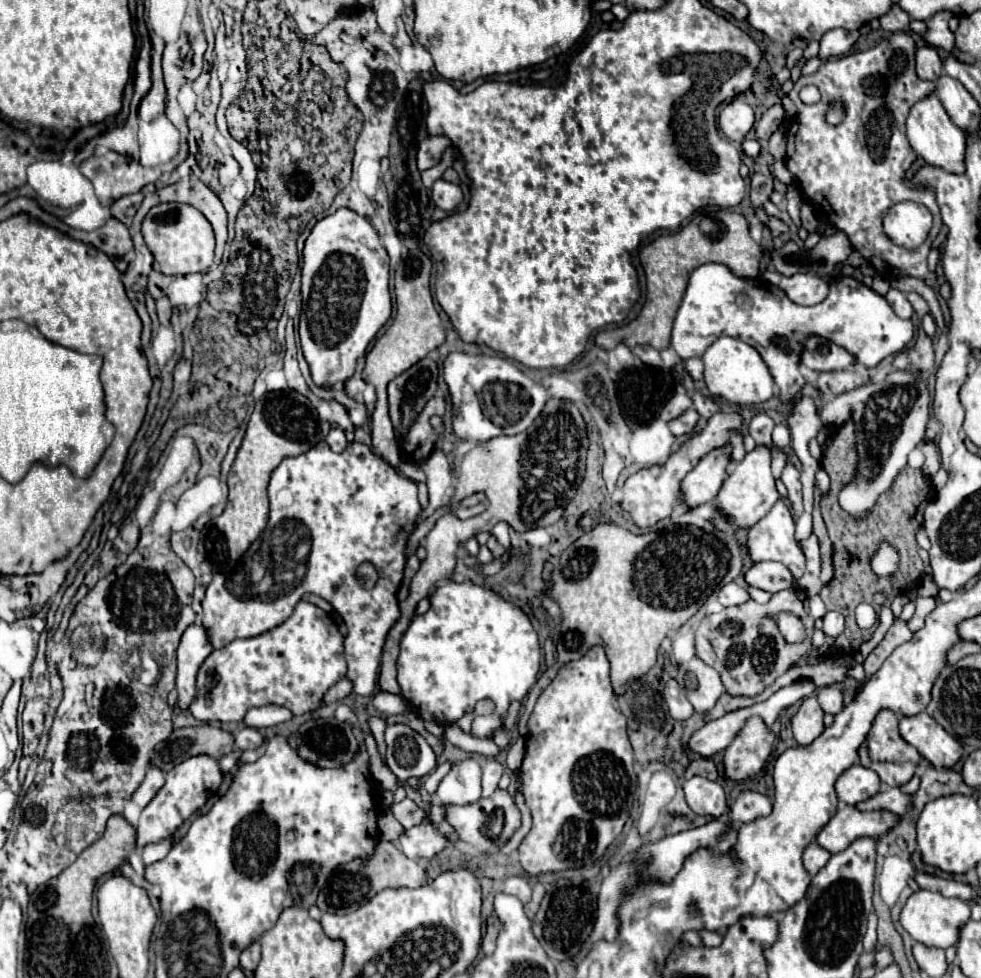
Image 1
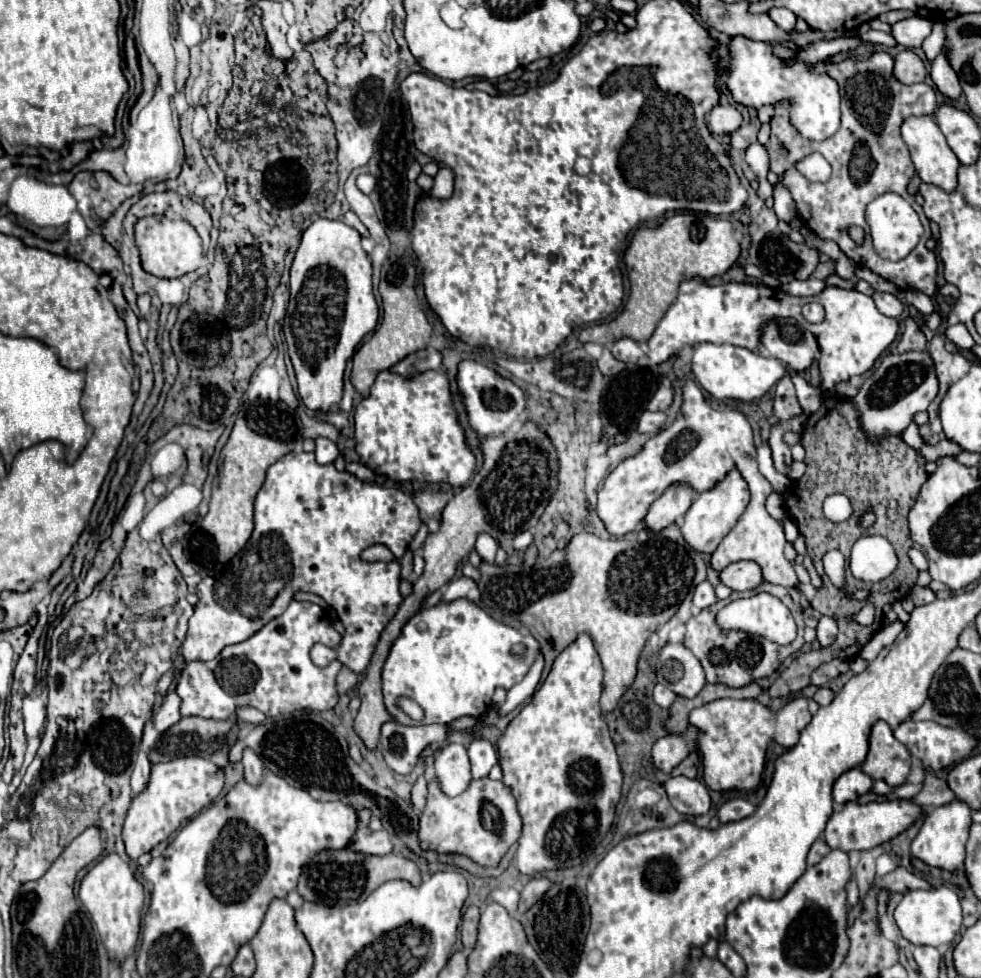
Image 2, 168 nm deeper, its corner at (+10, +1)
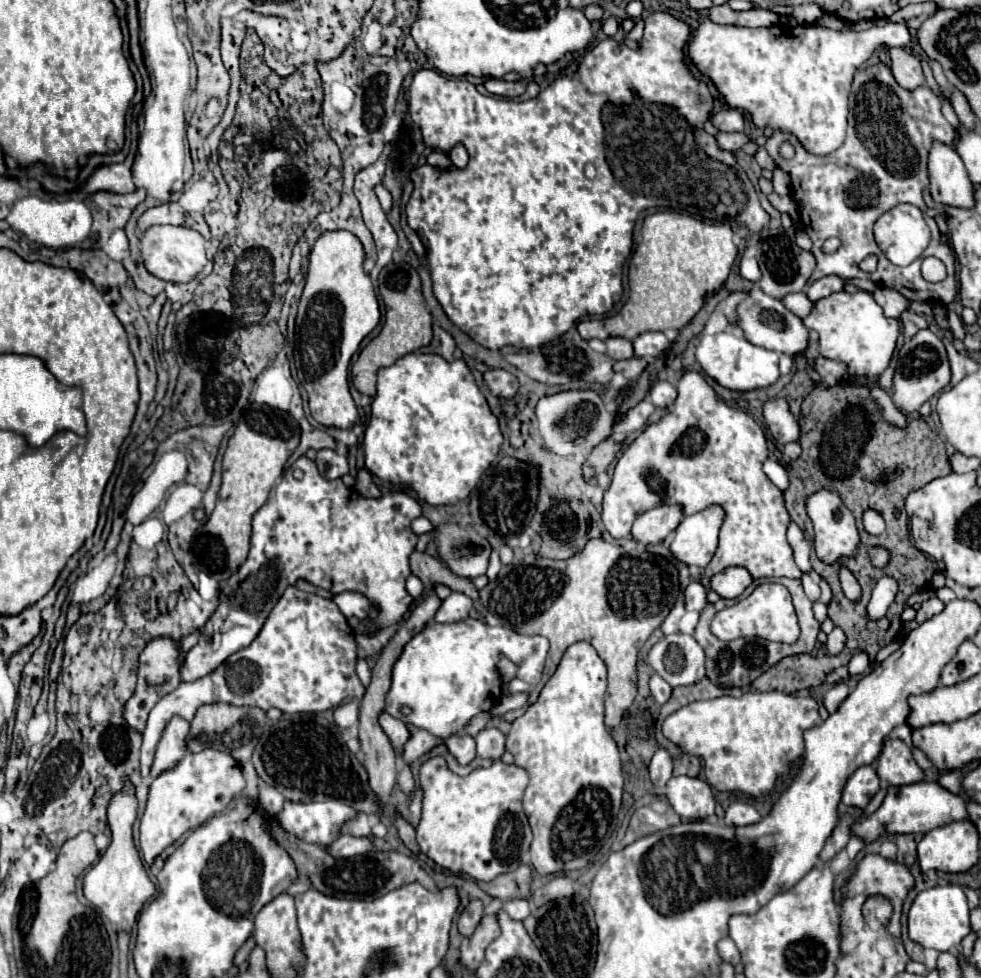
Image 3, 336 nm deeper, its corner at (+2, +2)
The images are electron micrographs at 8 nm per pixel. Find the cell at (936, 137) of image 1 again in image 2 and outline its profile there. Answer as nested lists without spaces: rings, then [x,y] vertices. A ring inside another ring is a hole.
[[[908,117],[902,123],[902,137],[910,149],[912,161],[916,165],[916,173],[924,183],[936,185],[946,193],[952,193],[958,185],[956,171],[958,171],[958,159],[954,157],[952,149],[946,145],[946,137],[942,137],[942,131],[934,123],[932,117]]]

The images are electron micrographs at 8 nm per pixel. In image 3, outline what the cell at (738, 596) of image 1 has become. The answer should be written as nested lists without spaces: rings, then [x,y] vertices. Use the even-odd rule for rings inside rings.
[[[690,582],[686,588],[686,610],[698,610],[702,612],[702,608],[708,604],[706,600],[706,588],[700,582]]]

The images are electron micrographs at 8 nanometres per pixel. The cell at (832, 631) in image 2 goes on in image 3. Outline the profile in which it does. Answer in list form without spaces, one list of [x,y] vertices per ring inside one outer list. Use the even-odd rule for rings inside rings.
[[[834,628],[827,635],[826,648],[830,654],[840,654],[846,644],[846,635],[841,628]]]

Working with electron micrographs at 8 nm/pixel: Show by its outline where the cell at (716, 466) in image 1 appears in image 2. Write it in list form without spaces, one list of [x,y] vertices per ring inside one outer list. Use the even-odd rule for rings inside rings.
[[[672,485],[648,507],[646,517],[642,519],[644,527],[648,531],[658,533],[658,531],[666,529],[668,525],[676,523],[690,509],[692,497],[694,497],[694,493],[690,493],[690,489],[686,489],[686,485]]]

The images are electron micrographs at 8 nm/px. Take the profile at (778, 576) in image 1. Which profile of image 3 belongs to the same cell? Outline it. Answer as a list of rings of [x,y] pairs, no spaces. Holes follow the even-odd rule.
[[[726,568],[712,576],[710,584],[722,598],[738,598],[752,584],[752,576],[746,568]]]

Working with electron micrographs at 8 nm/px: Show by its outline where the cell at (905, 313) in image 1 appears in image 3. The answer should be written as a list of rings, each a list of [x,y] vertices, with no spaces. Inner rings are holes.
[[[886,286],[876,288],[876,290],[872,292],[872,296],[874,296],[874,300],[882,306],[884,314],[886,314],[888,318],[900,318],[900,314],[902,314],[904,310],[908,310],[908,306],[910,306],[910,302],[908,302],[900,292],[896,292],[896,290],[892,290],[892,288],[886,288]]]

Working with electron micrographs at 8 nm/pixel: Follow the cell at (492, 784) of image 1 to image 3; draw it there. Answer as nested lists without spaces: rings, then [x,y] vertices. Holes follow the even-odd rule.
[[[484,728],[476,736],[476,750],[480,758],[488,758],[492,762],[500,760],[504,754],[504,734],[498,728]]]

